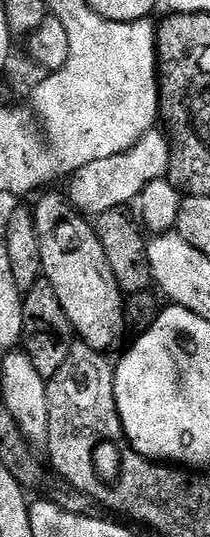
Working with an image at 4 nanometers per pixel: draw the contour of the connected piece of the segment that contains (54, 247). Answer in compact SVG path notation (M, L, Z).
M44 192L44 197L33 205L43 277L57 291L57 299L61 299L61 307L78 340L94 349L111 351L129 329L125 294L113 275L113 267L109 267L109 259L105 259L94 224L64 194L62 197L51 192Z

